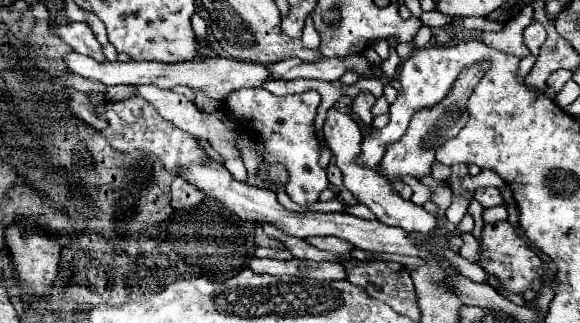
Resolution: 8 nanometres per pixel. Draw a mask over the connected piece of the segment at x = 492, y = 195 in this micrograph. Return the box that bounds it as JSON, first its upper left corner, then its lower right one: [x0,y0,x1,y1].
[475,188,503,208]

